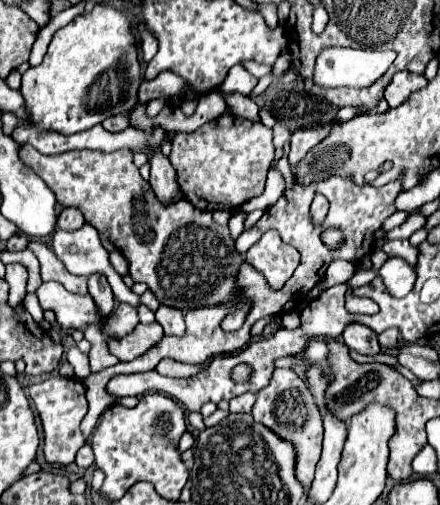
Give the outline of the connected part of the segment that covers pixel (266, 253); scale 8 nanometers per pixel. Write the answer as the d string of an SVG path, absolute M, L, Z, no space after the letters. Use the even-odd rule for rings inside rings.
M268 231L262 239L250 247L246 261L252 263L270 283L270 287L282 287L300 263L300 253L284 243L276 231Z

